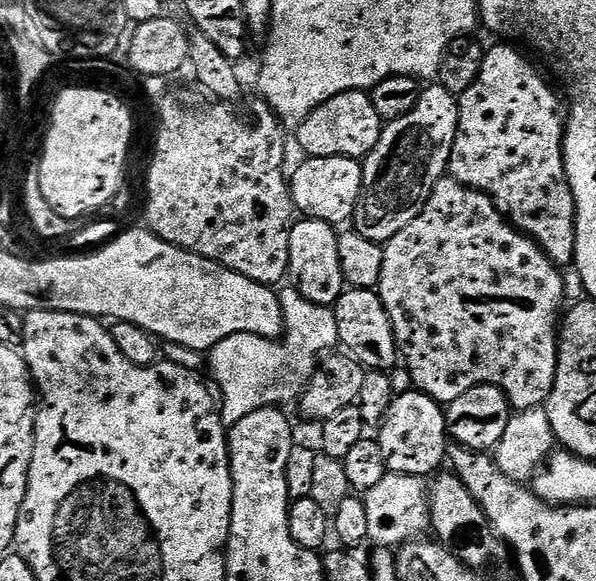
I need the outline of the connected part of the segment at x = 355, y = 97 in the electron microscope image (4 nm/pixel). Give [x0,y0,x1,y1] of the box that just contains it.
[295,91,382,160]

